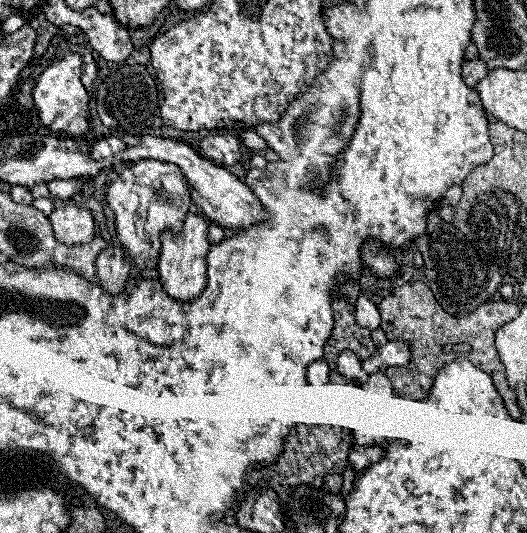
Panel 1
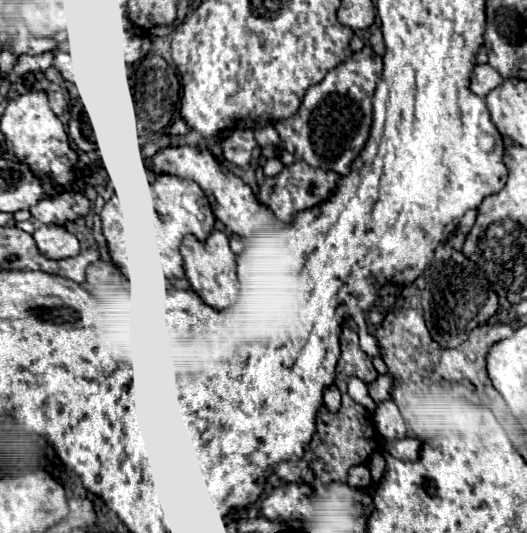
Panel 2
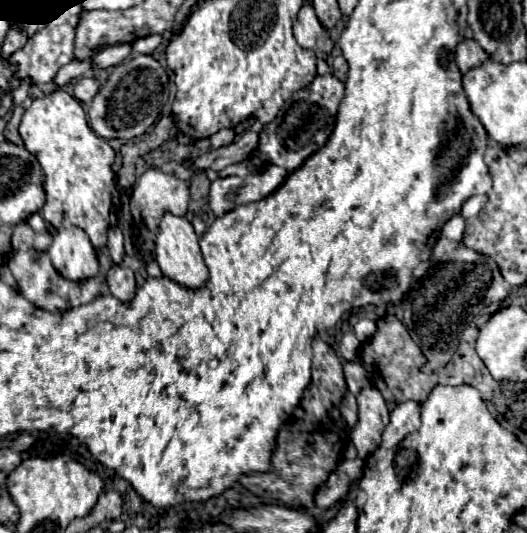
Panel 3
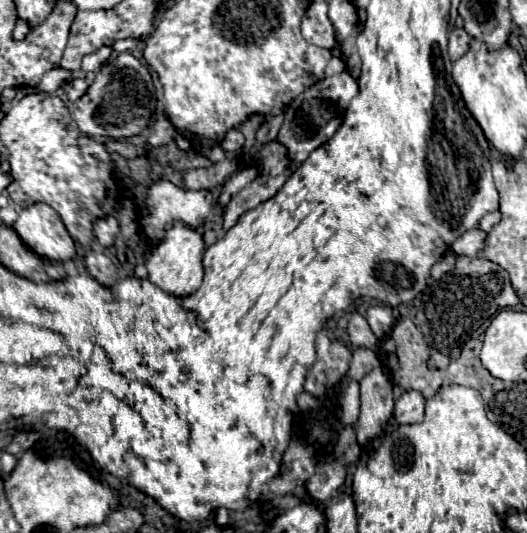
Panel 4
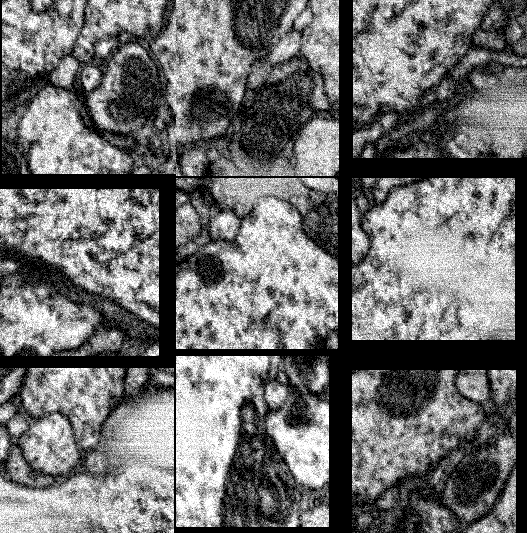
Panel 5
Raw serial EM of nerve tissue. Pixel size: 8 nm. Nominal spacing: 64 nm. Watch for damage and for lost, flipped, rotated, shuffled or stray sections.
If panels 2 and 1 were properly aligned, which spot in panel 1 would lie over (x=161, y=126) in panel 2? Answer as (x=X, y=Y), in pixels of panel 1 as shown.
(x=143, y=119)

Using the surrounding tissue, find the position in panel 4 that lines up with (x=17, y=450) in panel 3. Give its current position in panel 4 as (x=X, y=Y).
(x=9, y=453)

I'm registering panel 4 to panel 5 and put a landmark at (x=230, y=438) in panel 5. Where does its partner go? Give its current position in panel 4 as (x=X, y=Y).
(x=420, y=90)

